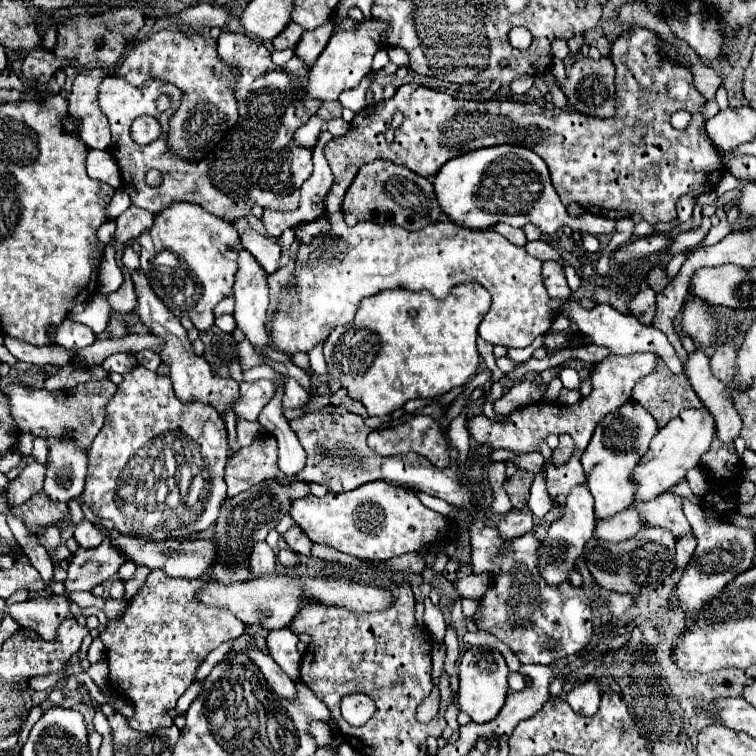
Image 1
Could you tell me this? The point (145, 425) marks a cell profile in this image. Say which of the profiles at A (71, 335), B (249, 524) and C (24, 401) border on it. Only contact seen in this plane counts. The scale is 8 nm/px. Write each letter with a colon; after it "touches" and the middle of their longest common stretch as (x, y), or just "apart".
A: apart
B: touches (219, 511)
C: touches (104, 417)

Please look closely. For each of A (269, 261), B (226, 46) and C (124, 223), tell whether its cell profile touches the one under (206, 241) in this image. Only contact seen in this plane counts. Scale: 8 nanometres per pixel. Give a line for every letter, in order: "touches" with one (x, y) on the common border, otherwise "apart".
A: touches (240, 242)
B: touches (200, 206)
C: touches (147, 230)

